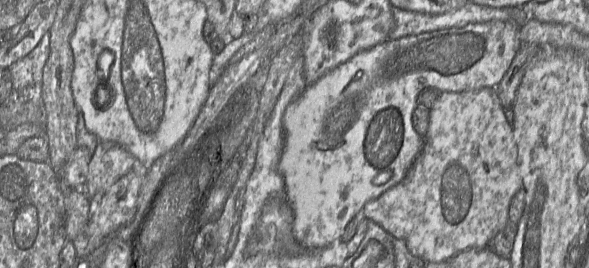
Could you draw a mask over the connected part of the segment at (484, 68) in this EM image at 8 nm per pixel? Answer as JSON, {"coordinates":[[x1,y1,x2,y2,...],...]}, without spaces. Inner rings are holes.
{"coordinates":[[497,20,486,23,471,23,463,27,447,28,399,39,389,39,373,48,358,53,324,75,314,84,308,85,305,91,285,109,283,115,285,145,279,163,279,171,284,178,287,199,293,210,292,233,296,241,308,250,321,250,334,242,340,241,347,224,362,212,364,205,368,201,378,198,405,178,424,146,425,137,420,136,414,130,412,123,412,114,417,107,417,96,424,88,434,88,440,93,495,88,502,80,521,45,519,26,513,22]]}

